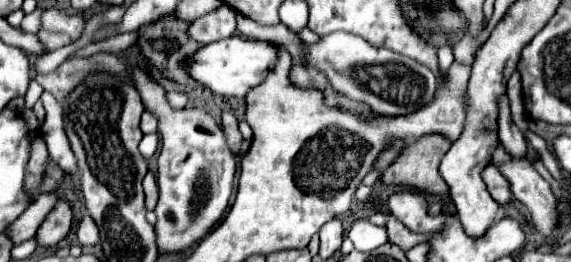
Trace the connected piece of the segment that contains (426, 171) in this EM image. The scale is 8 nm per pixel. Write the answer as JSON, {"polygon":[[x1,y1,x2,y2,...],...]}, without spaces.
{"polygon":[[438,134,422,136,422,138,418,138,410,144,406,144,402,154,398,156,398,160,390,168,386,168,386,172,382,174,382,184,386,184,386,186,406,186,406,188,428,192,428,194,448,196,448,186,442,180,438,166,440,166,442,156,450,150,450,146,452,144,444,136,438,136]]}

